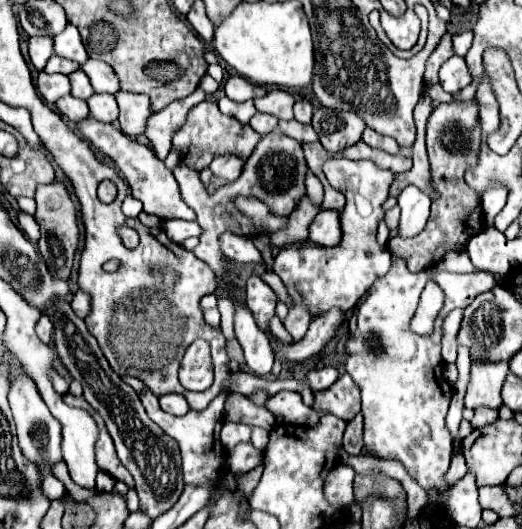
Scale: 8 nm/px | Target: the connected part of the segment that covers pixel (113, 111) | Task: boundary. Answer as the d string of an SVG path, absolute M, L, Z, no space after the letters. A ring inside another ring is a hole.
M93 94L87 104L91 108L91 116L99 122L115 122L119 116L119 108L113 94Z

